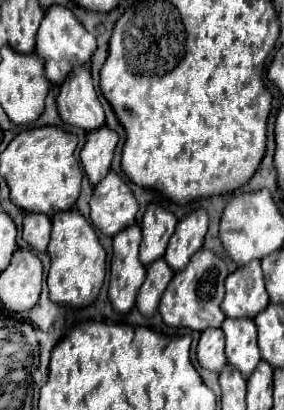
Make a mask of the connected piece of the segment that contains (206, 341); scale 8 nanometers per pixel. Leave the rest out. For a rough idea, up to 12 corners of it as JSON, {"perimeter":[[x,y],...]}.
{"perimeter":[[206,329],[196,357],[204,369],[226,367],[224,331]]}

